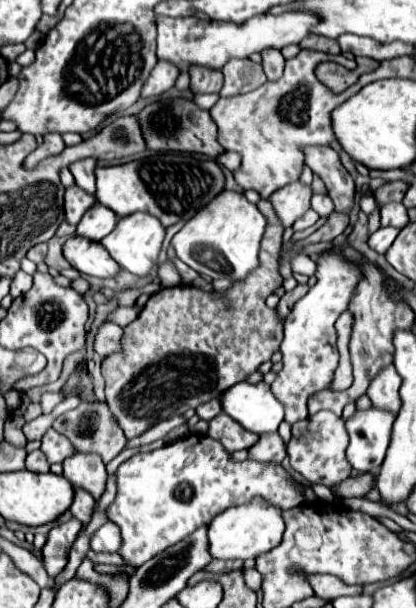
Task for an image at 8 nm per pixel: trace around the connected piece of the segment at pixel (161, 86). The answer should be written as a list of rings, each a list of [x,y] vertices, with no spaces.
[[[159,61],[155,69],[151,71],[149,79],[143,85],[141,97],[157,97],[165,91],[169,91],[175,85],[175,79],[179,77],[175,65],[169,65],[169,61]]]

